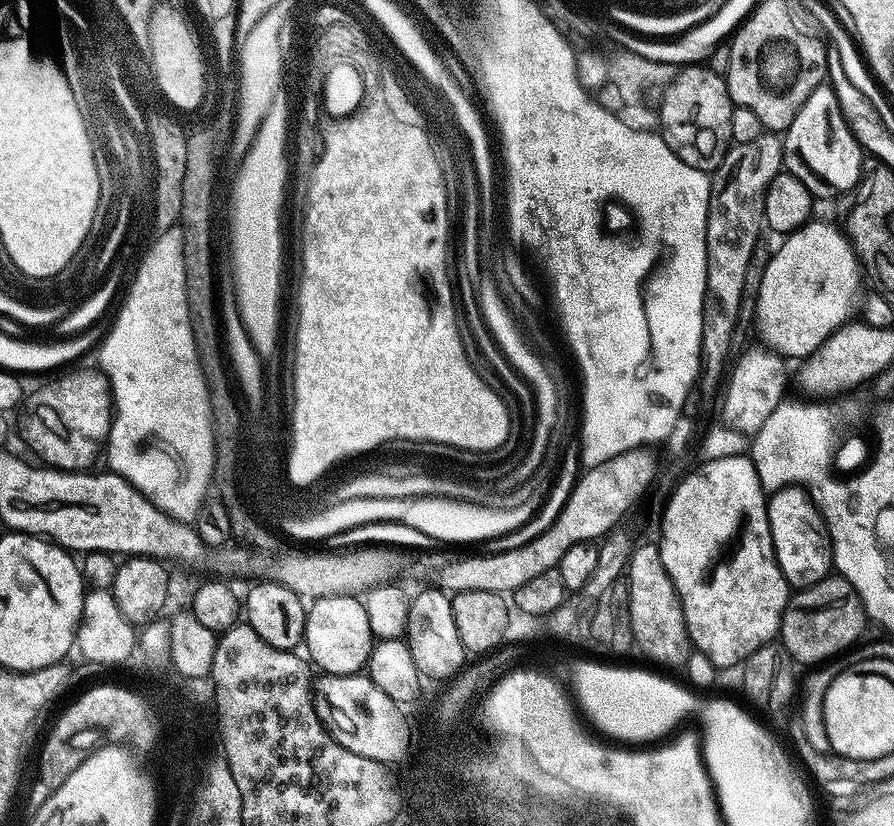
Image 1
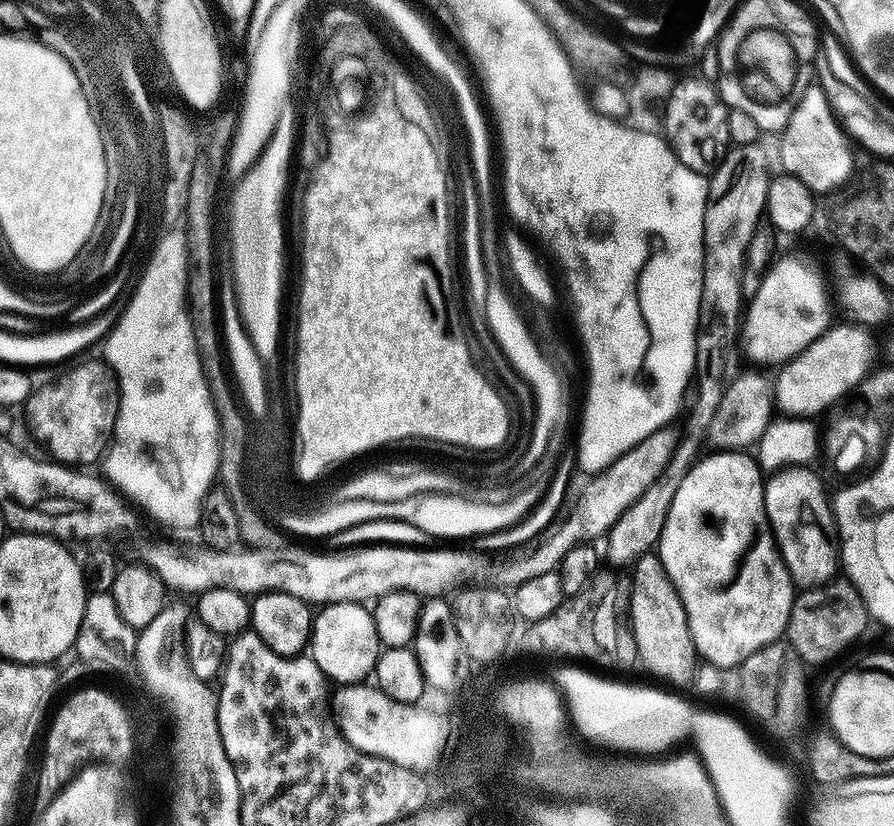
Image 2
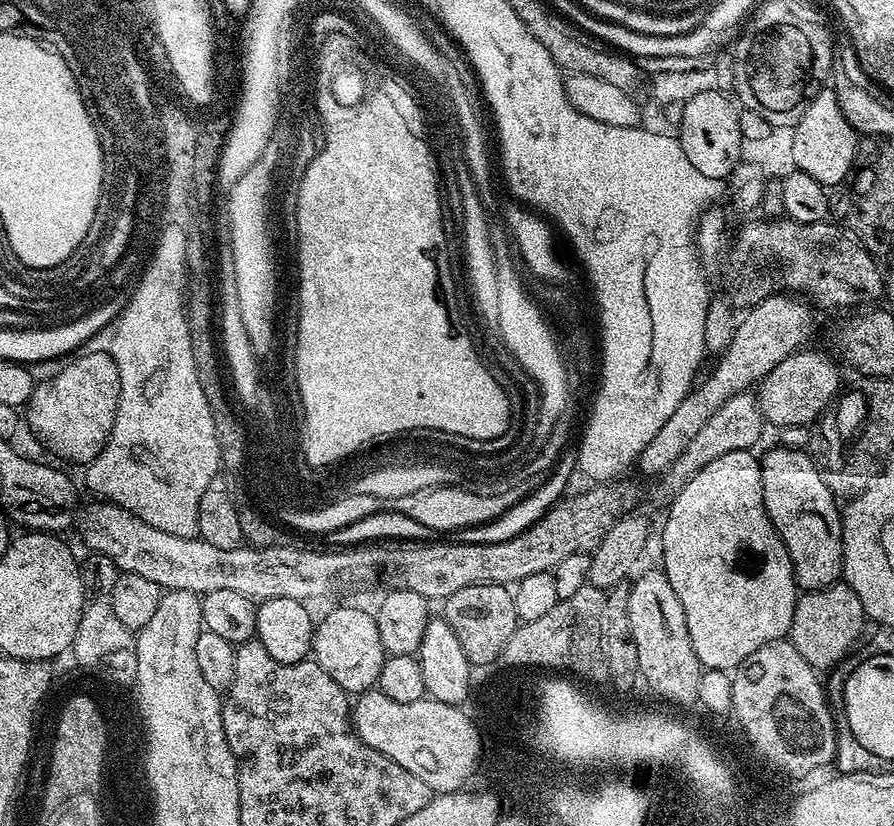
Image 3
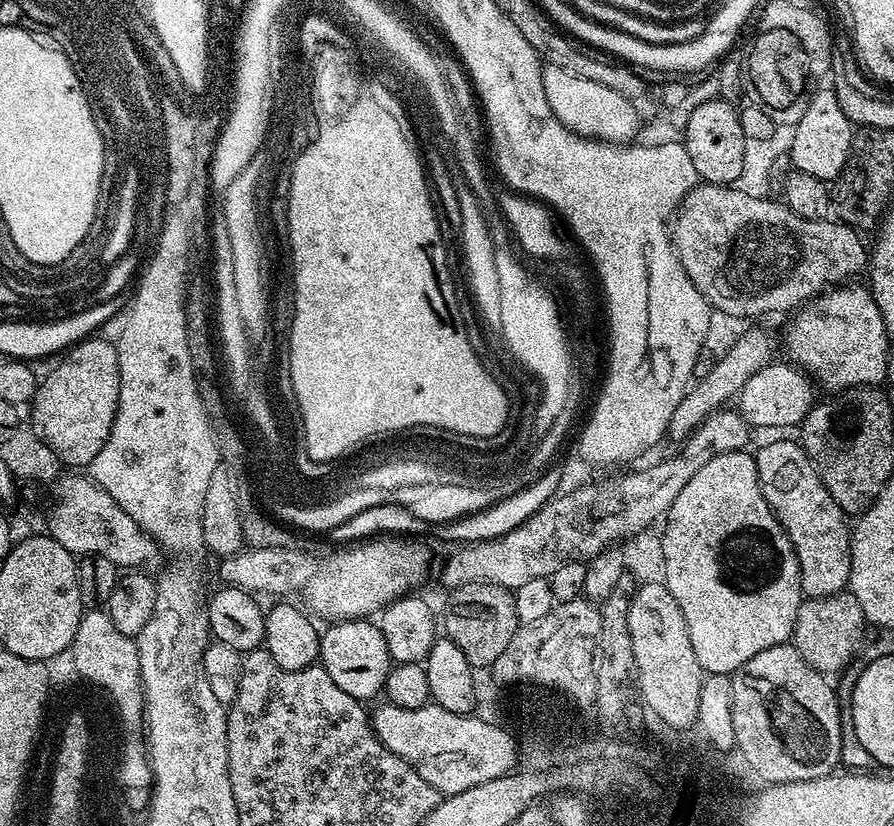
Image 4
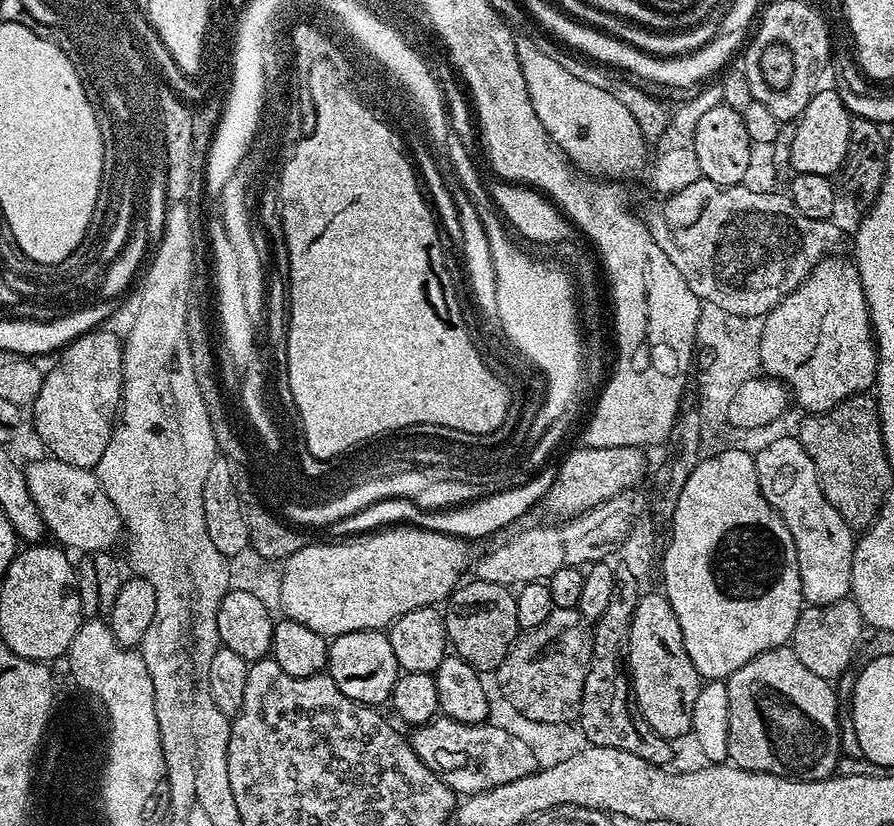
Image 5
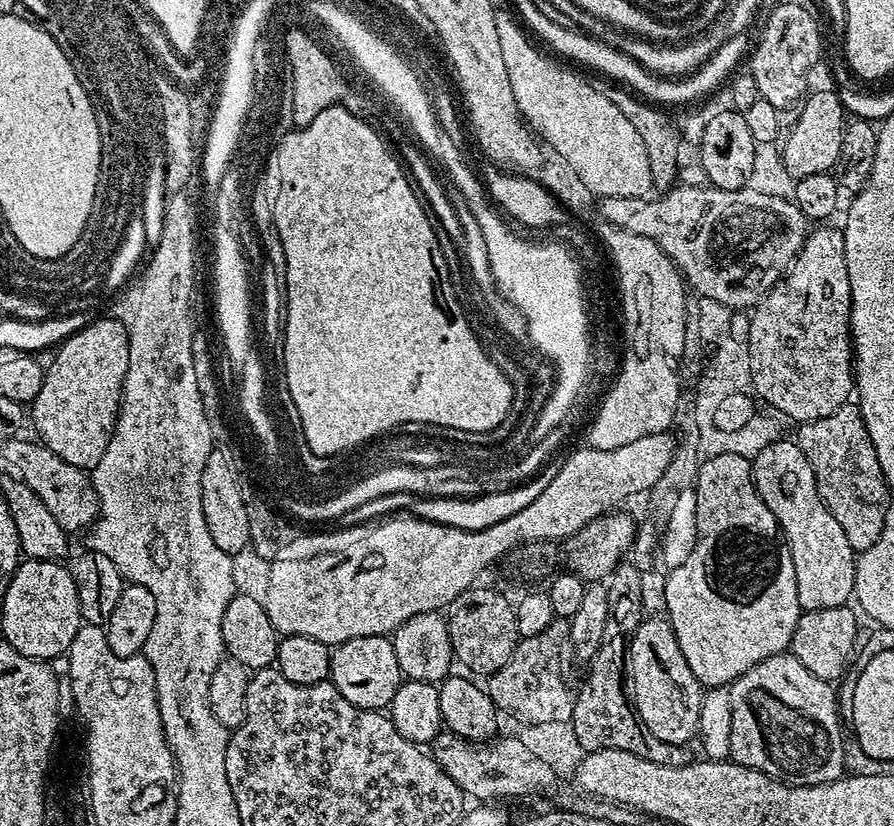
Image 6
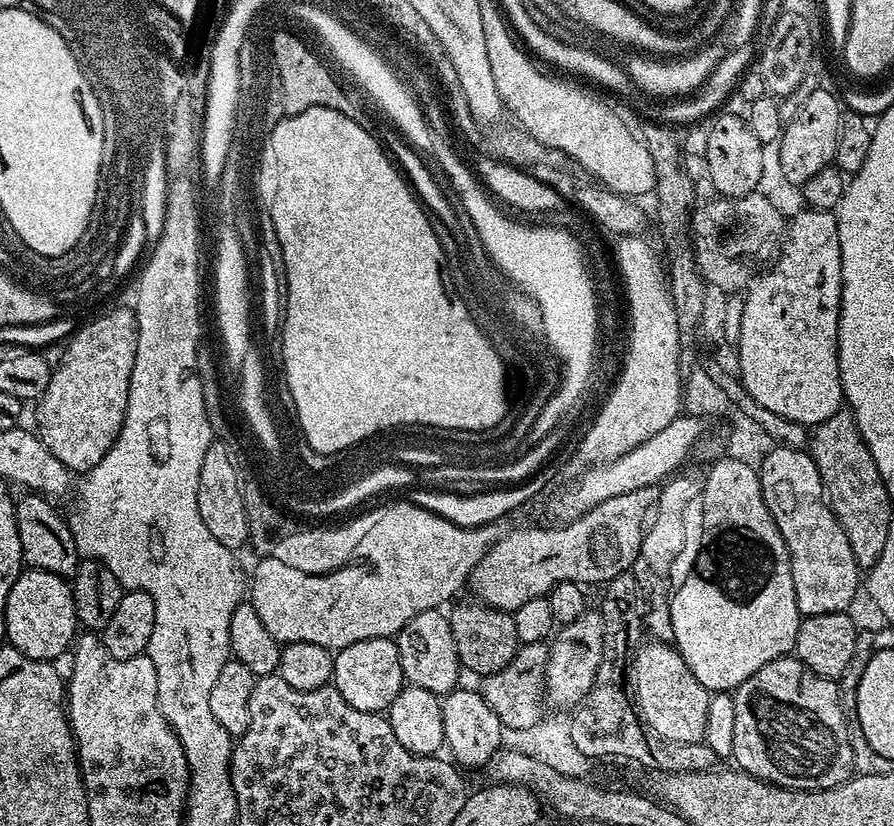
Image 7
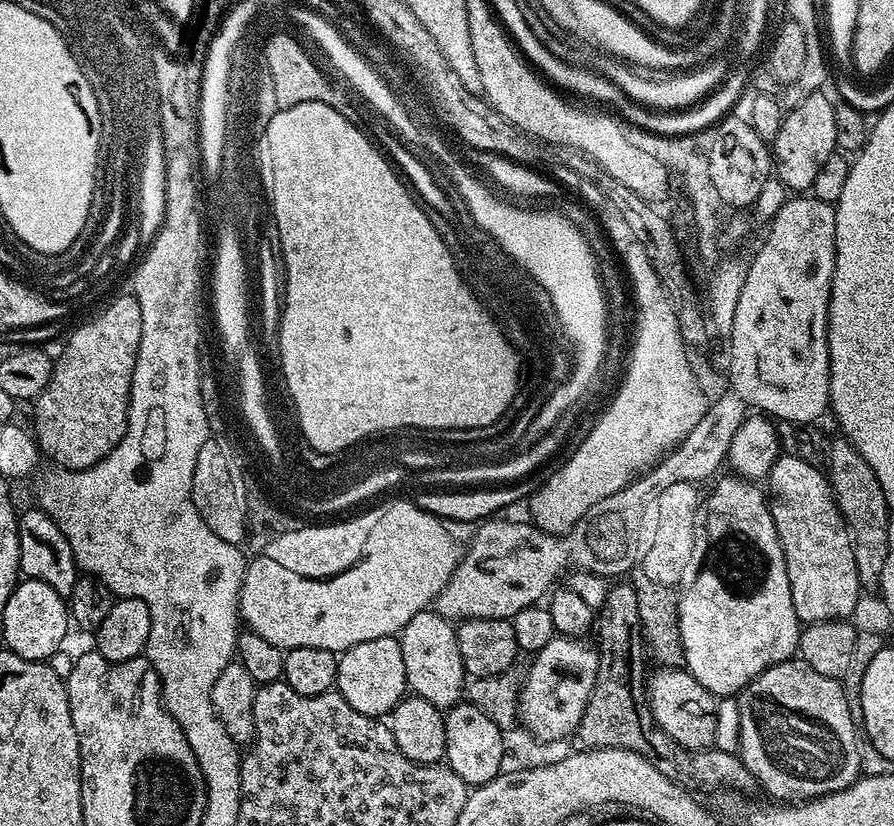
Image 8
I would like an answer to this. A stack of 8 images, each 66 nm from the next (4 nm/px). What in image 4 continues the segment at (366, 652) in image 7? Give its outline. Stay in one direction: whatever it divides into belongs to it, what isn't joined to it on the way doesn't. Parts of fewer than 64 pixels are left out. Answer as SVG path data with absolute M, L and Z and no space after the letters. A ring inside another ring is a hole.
M368 618L329 623L320 638L319 663L326 674L334 678L334 686L338 686L338 690L346 690L346 694L361 702L368 702L371 696L384 692L388 672L394 666L379 623Z

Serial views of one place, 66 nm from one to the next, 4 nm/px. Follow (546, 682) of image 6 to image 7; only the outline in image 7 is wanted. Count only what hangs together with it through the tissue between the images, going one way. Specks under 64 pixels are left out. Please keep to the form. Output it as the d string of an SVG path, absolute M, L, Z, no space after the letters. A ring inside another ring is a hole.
M547 643L520 644L513 658L504 669L498 670L479 681L478 690L486 698L486 706L498 714L500 724L509 733L526 730L542 720L546 697L544 694L544 675L548 665Z

